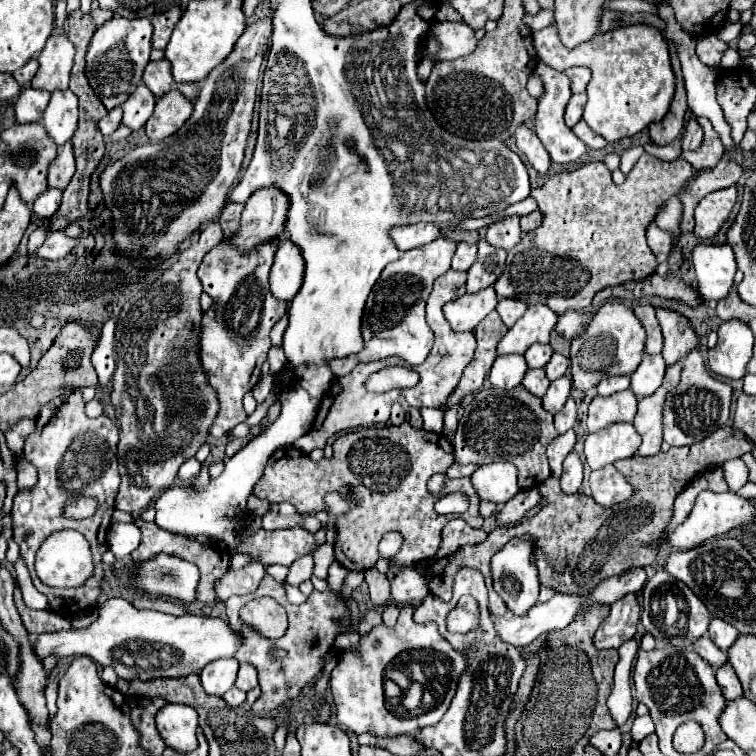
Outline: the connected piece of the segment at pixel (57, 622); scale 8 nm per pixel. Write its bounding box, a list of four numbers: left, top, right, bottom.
[15,590,69,636]

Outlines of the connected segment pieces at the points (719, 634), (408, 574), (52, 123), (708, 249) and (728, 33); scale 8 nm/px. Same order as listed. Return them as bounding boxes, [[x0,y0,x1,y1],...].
[[709,618,739,650],[391,566,427,604],[43,88,77,146],[691,244,737,300],[715,21,744,43]]

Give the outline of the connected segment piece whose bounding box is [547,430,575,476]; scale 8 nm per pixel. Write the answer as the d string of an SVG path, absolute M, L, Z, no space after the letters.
M567 430L565 434L559 434L557 438L553 438L551 444L547 446L549 466L551 466L553 476L561 476L561 462L573 450L573 444L575 444L575 432Z

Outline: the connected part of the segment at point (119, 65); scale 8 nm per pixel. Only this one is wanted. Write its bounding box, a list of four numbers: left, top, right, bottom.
[85,16,153,110]

